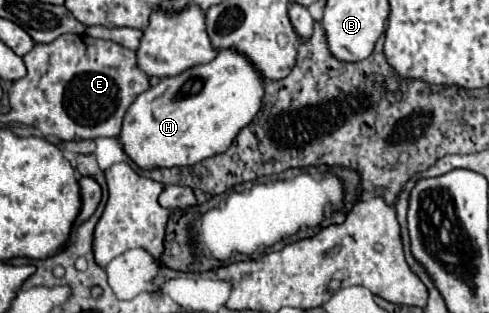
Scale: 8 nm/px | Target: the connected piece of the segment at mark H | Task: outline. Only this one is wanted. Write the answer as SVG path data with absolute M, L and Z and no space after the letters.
M224 48L212 62L178 76L160 78L128 108L120 132L124 152L144 170L192 166L224 152L262 108L264 76L236 48Z

